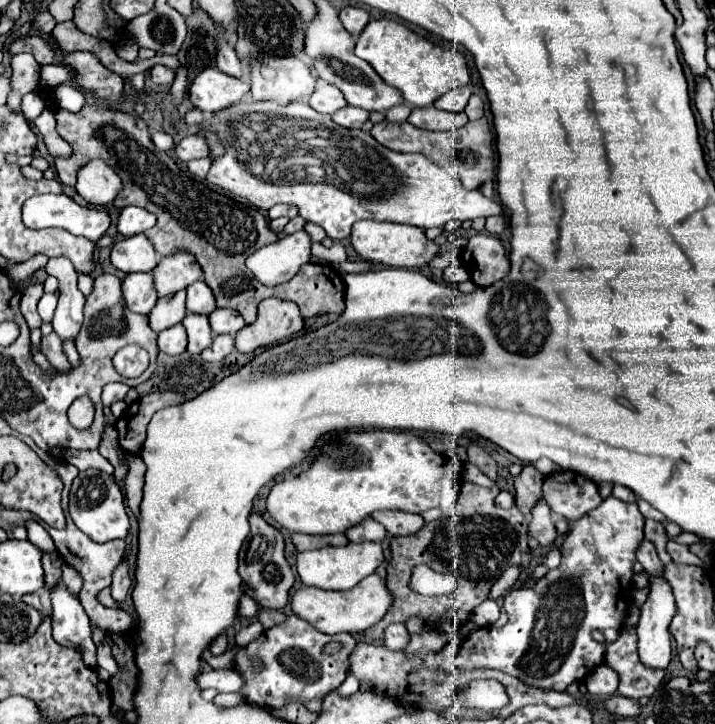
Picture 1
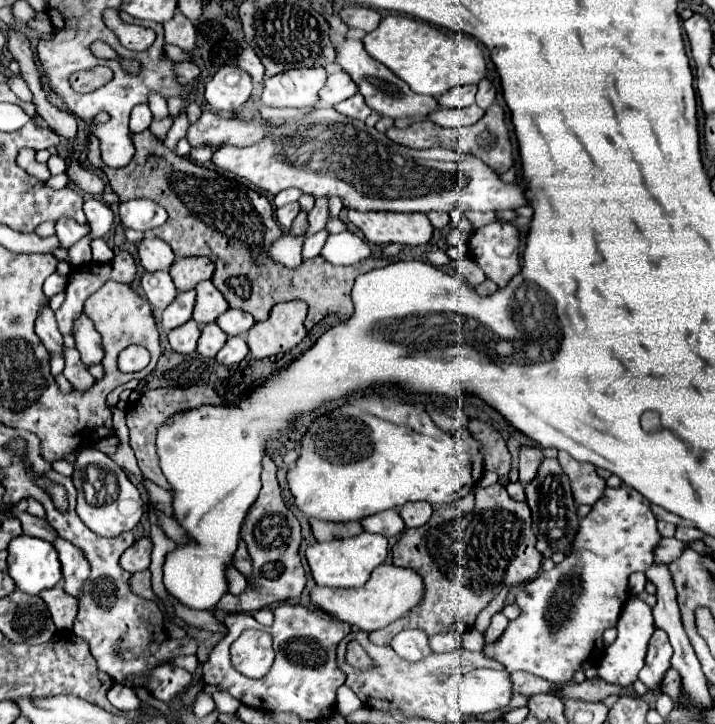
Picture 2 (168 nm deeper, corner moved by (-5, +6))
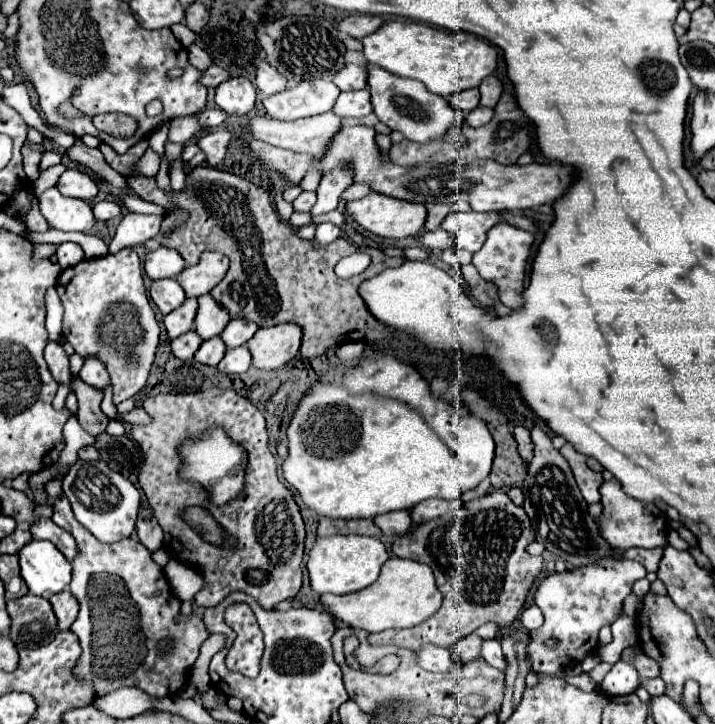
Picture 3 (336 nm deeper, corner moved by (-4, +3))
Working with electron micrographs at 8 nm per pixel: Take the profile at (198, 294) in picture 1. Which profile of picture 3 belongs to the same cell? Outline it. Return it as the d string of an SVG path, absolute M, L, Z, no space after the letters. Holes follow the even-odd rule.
M211 294L199 296L199 310L197 310L197 318L195 318L195 330L203 340L221 334L229 320L231 318L229 318L227 308L217 304Z

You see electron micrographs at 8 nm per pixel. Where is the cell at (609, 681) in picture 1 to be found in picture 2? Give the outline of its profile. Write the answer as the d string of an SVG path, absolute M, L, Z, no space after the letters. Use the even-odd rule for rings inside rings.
M628 599L628 603L624 605L622 617L620 617L616 627L618 627L618 639L610 647L606 647L604 657L598 663L598 675L604 681L620 685L624 689L624 687L630 687L638 679L638 673L644 667L648 641L650 641L650 637L652 637L652 633L656 629L654 617L652 617L652 609L640 599Z

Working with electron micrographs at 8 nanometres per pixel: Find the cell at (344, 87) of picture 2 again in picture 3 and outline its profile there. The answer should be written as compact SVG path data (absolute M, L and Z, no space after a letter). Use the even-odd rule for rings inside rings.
M345 64L333 78L335 86L343 92L347 90L363 90L367 86L365 82L367 78L367 72L365 72L365 66L357 66L357 64Z

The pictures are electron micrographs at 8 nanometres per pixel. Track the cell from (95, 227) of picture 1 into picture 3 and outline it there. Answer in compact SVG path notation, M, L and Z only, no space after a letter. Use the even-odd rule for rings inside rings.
M97 202L93 206L93 216L95 220L101 220L101 222L107 222L111 218L115 218L117 214L121 214L121 206L117 202Z

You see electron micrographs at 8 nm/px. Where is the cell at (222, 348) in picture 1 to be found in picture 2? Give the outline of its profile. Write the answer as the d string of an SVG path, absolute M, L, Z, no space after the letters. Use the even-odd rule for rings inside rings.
M238 335L238 337L230 337L230 339L226 341L226 345L218 351L216 361L222 363L222 365L234 365L234 363L240 363L246 355L248 355L246 339Z

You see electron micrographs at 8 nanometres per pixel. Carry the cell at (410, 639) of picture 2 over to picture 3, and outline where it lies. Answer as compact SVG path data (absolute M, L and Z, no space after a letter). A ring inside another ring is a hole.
M423 646L421 650L415 652L417 654L417 664L423 670L429 672L447 672L449 668L453 668L453 652L447 648L439 648L439 646Z

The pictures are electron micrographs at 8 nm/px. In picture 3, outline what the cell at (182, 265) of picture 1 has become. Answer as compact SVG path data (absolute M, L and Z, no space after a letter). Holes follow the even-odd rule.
M203 252L199 264L185 266L185 270L177 276L177 282L183 286L187 296L201 296L211 292L215 284L225 276L229 268L229 258L217 252Z

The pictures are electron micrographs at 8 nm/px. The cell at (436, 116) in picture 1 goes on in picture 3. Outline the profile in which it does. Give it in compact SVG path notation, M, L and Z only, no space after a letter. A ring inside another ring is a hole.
M477 106L477 108L471 110L469 114L465 114L465 122L467 122L469 126L477 128L477 126L487 124L487 122L491 120L491 116L493 116L493 108L481 108L481 106Z

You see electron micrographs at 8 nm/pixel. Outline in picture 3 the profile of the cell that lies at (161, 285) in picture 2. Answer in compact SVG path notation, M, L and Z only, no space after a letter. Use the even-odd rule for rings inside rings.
M161 278L161 280L153 280L149 294L153 298L153 302L157 304L157 308L161 310L161 314L169 314L171 310L175 310L177 306L183 304L185 300L185 292L179 286L177 280L173 278Z

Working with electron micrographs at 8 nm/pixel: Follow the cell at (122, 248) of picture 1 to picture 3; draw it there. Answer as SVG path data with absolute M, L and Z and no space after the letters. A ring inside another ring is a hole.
M157 248L147 252L145 256L145 272L151 280L159 278L175 278L185 268L185 260L179 256L177 250L171 248Z

